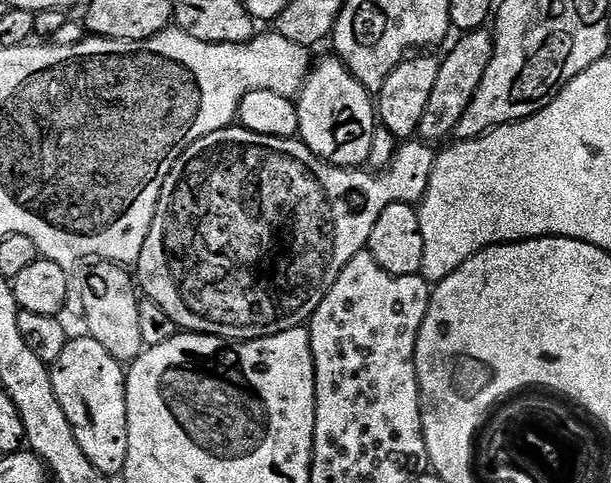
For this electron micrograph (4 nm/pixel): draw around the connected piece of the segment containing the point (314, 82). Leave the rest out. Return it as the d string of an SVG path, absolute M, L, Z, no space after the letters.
M335 54L324 56L320 61L311 65L308 76L304 79L304 86L298 93L296 100L298 110L298 136L304 141L314 155L334 168L355 168L368 164L370 146L374 146L374 134L378 127L378 108L374 103L373 93L365 90L362 82L354 78L348 71L344 61Z

